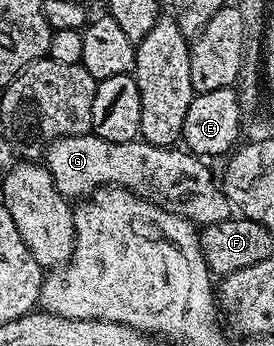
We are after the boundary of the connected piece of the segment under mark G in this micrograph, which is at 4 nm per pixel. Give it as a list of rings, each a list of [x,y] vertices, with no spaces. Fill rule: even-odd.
[[[89,131],[49,141],[45,149],[48,150],[42,158],[43,164],[63,197],[87,199],[105,187],[115,187],[128,189],[134,195],[177,213],[200,227],[233,216],[233,206],[224,194],[217,174],[215,177],[199,156],[183,148],[152,145],[143,139],[110,143]]]

